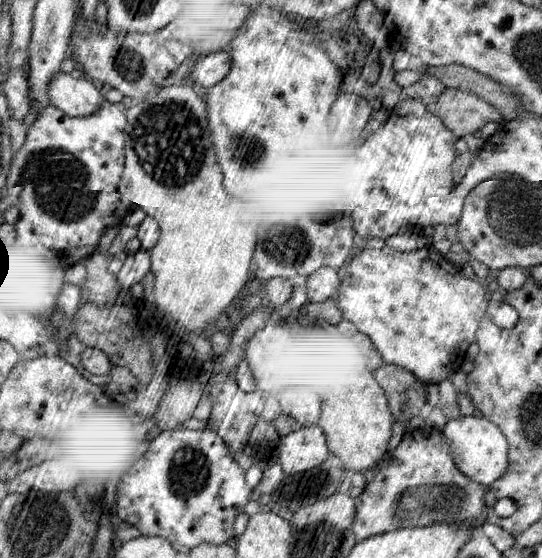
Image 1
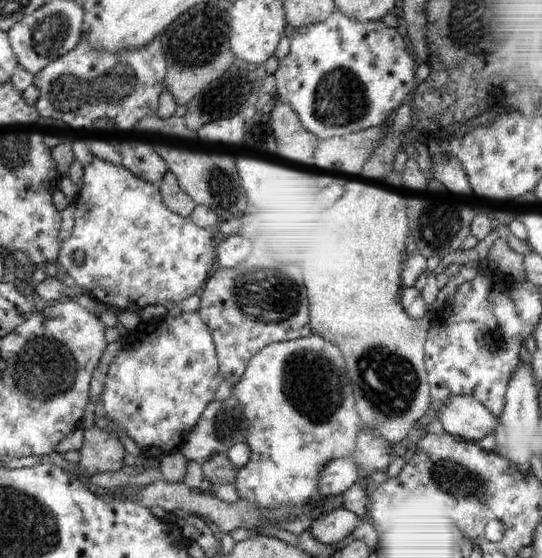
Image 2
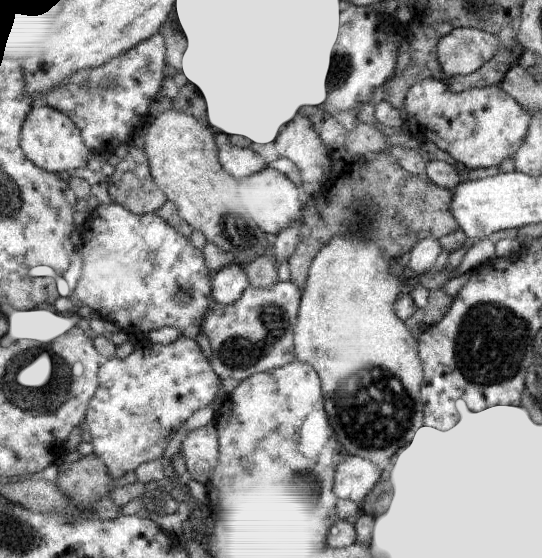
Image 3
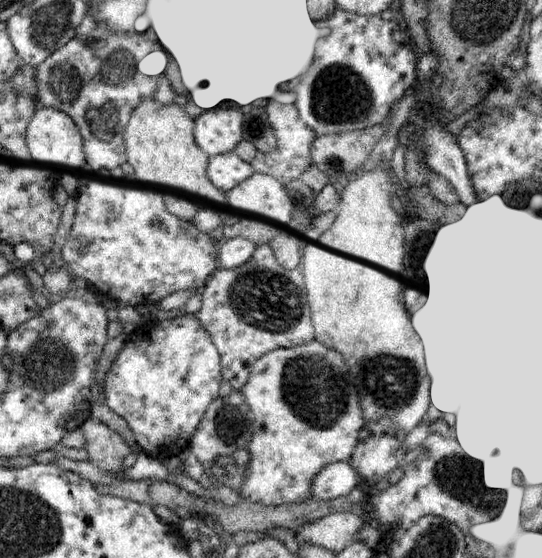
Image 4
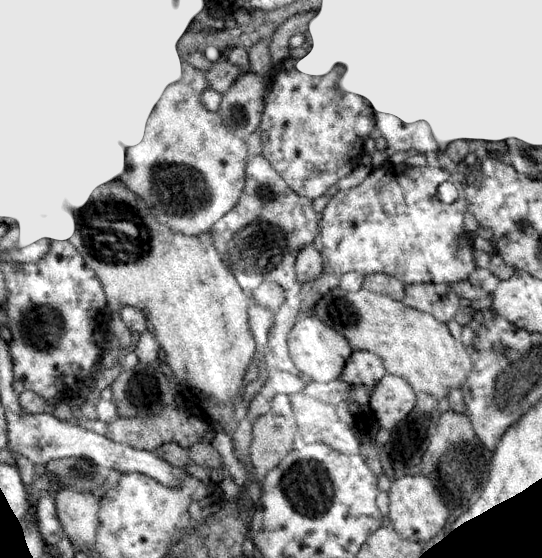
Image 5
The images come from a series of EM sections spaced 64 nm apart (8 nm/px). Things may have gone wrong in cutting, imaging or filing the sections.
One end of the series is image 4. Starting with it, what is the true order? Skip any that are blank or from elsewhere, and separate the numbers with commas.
4, 2, 5, 1, 3

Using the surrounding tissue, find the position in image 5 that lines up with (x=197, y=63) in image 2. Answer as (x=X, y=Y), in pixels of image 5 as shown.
(x=449, y=451)

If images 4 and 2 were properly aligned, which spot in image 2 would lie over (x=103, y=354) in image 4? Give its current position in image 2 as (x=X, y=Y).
(x=101, y=357)

